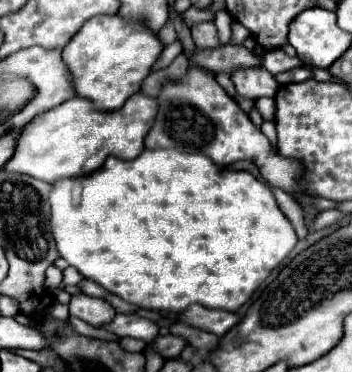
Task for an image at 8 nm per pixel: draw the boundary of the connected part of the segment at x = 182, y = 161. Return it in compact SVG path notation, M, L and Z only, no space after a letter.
M144 150L136 160L120 160L116 156L108 156L104 166L98 172L92 172L84 178L70 178L60 180L52 184L52 194L48 198L52 206L50 222L52 222L52 234L56 240L56 248L64 260L68 260L70 266L74 266L84 278L94 280L108 292L120 296L122 300L146 308L146 310L172 310L172 312L184 312L192 304L202 304L206 308L222 308L236 312L248 298L254 294L254 290L270 276L270 272L292 252L298 238L290 224L290 220L282 214L282 210L276 204L274 194L266 184L262 184L256 176L252 176L246 170L230 170L216 166L210 158L204 158L202 154L184 154L176 150Z

